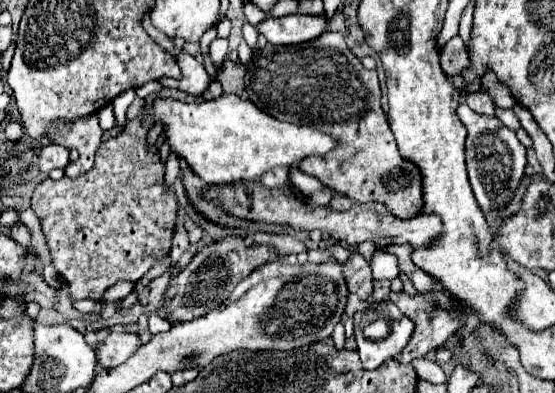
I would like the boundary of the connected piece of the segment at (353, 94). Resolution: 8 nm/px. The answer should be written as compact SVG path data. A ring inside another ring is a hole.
M327 31L325 35L301 43L301 45L267 45L265 49L255 49L253 59L247 65L245 73L245 91L247 97L265 113L273 115L279 121L311 125L323 133L333 135L339 141L337 149L329 151L323 157L309 157L301 161L299 169L307 175L317 177L325 187L347 195L351 201L357 203L385 203L389 211L401 219L417 217L423 209L423 183L421 171L415 163L401 157L393 133L389 129L387 115L381 109L381 91L377 81L377 71L367 71L361 61L351 53L341 33Z

